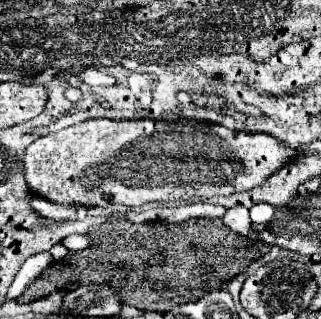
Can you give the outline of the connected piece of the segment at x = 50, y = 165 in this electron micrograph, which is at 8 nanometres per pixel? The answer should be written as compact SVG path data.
M87 119L83 123L77 123L73 127L67 127L63 131L57 133L49 133L41 139L37 139L35 143L31 143L25 151L25 159L23 159L23 175L25 181L29 185L29 189L33 193L37 193L39 197L51 201L51 203L59 203L65 207L107 207L109 203L119 203L119 205L127 205L127 207L141 207L145 203L151 201L187 201L191 197L201 197L201 199L209 199L215 195L231 195L231 193L241 193L241 191L249 191L253 187L259 187L265 179L269 179L271 175L275 175L281 167L285 167L289 163L287 159L287 143L275 139L273 135L267 133L243 133L243 131L233 131L227 129L223 125L217 123L205 123L205 121L193 121L193 119L173 119L173 121L165 121L165 119L135 119L135 121L113 121L113 119Z

